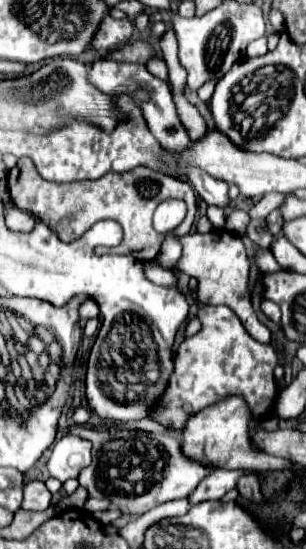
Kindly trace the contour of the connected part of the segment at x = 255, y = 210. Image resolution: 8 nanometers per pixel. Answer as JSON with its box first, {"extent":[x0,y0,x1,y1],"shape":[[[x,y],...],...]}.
{"extent":[250,193,286,219],"shape":[[[270,193],[270,195],[264,195],[252,209],[250,209],[250,217],[252,219],[266,219],[266,215],[270,211],[274,211],[276,207],[280,207],[280,203],[284,201],[286,195],[282,193]]]}

